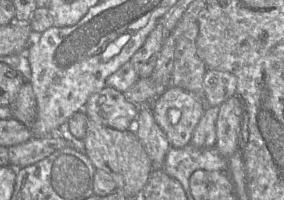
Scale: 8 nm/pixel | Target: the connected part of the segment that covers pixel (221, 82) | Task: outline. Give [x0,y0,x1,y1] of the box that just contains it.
[203,69,237,107]

